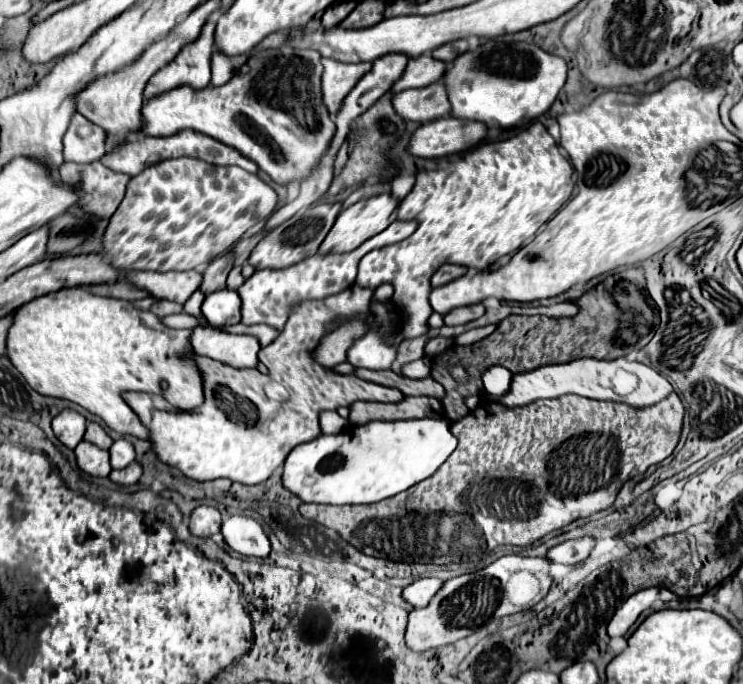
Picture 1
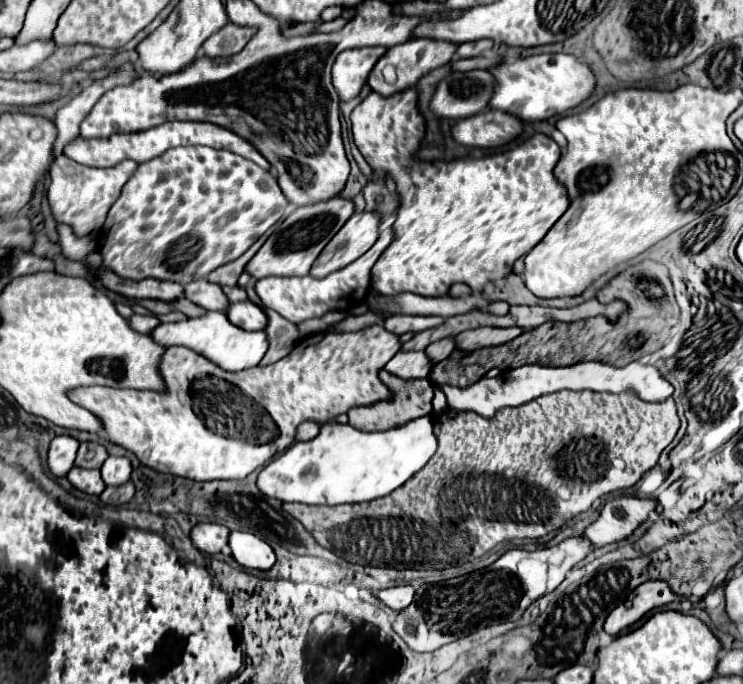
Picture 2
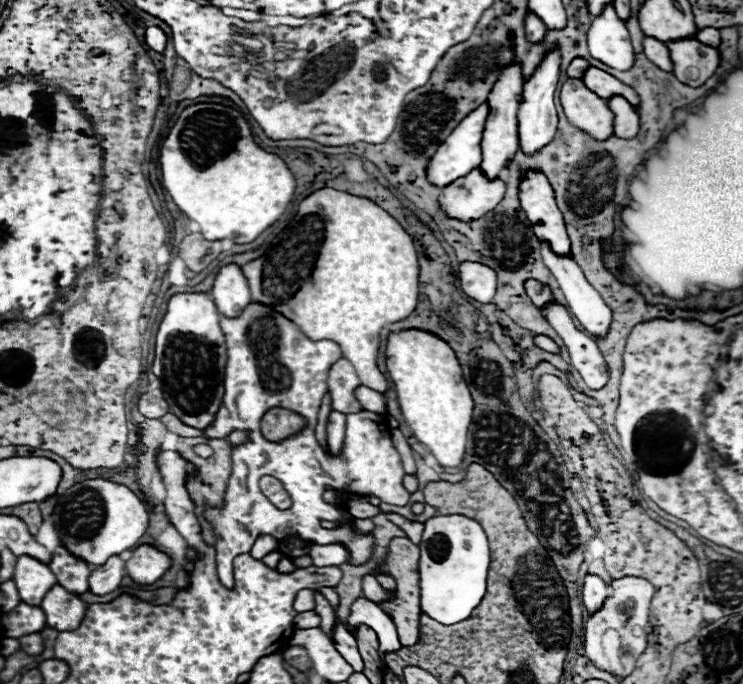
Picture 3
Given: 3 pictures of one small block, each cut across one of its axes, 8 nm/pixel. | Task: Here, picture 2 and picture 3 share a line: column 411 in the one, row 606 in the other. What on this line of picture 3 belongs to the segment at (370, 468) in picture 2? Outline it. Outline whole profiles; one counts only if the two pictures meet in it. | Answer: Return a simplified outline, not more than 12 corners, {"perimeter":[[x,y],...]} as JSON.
{"perimeter":[[462,514],[424,522],[422,612],[472,616],[486,594],[490,546]]}

